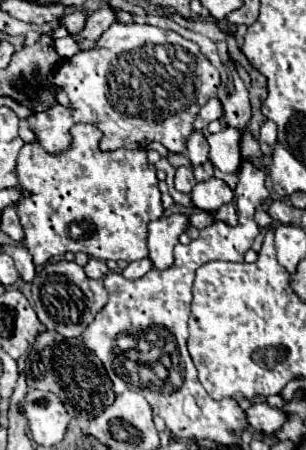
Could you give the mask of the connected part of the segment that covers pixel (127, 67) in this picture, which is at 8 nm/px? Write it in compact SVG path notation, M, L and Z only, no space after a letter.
M112 23L96 43L92 51L80 51L72 59L64 59L58 65L54 75L56 85L70 97L72 109L62 105L54 105L44 113L32 115L34 133L38 135L42 147L48 153L60 153L70 145L68 129L74 123L92 123L102 133L104 139L100 149L110 151L118 147L136 149L142 139L160 141L168 151L186 153L186 139L194 131L192 121L196 119L198 109L212 97L216 97L216 89L220 85L220 75L216 67L200 53L200 47L174 31L152 27L152 25L136 25L136 23Z

